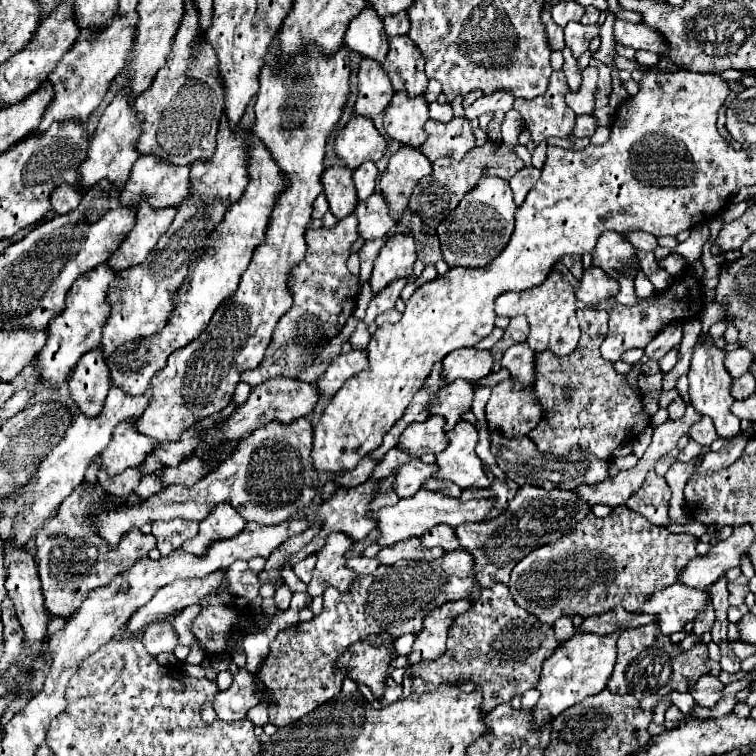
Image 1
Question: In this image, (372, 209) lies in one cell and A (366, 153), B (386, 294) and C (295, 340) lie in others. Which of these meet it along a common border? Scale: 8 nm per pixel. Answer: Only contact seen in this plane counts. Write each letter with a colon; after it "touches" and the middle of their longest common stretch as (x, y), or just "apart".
A: apart
B: apart
C: touches (356, 223)

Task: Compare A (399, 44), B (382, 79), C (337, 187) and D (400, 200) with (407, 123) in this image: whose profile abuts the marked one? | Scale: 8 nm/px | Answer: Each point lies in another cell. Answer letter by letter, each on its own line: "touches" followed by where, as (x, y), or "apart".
A: touches (409, 93)
B: touches (389, 102)
C: apart
D: touches (410, 145)

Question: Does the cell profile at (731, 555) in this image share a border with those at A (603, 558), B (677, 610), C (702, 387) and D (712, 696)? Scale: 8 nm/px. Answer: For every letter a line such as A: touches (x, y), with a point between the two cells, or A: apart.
A: touches (685, 567)
B: touches (692, 586)
C: apart
D: apart

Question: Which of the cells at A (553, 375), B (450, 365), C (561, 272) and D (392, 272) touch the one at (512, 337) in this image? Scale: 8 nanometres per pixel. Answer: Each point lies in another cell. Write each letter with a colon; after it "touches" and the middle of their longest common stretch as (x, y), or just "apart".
A: apart
B: touches (493, 359)
C: touches (526, 323)
D: apart

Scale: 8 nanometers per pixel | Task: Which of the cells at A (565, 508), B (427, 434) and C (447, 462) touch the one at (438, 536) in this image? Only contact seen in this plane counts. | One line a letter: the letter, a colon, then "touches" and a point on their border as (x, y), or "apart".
A: touches (457, 537)
B: apart
C: apart

